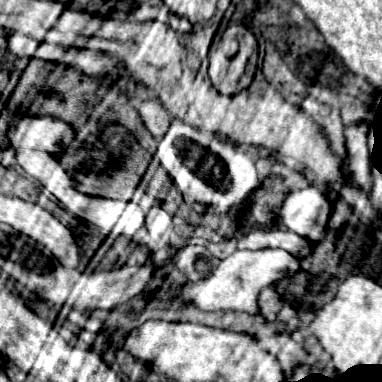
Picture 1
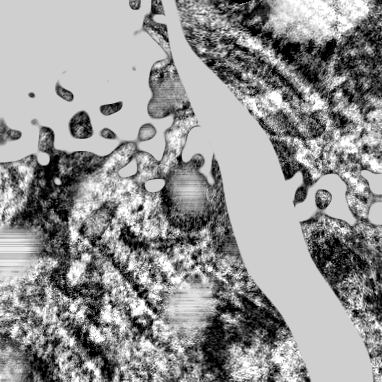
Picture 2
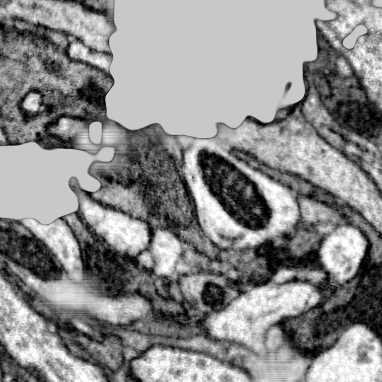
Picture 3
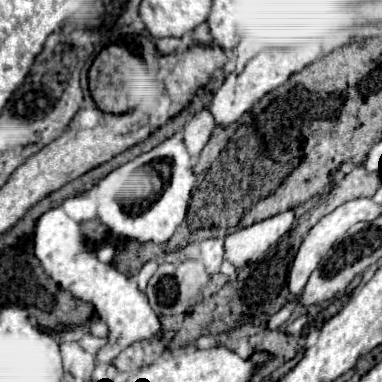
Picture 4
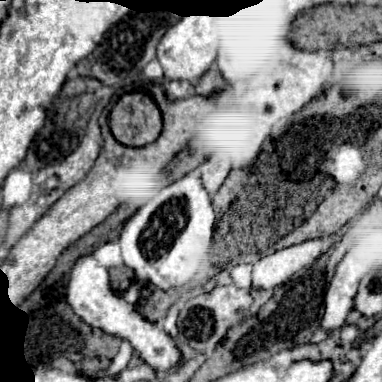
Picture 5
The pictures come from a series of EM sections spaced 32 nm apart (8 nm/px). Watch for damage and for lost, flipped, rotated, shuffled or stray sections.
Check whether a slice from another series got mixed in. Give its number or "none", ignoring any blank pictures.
2

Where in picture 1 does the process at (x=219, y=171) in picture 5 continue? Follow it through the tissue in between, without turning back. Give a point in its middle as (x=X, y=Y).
(x=155, y=119)

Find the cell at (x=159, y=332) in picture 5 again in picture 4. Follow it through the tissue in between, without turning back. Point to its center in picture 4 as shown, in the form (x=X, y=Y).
(x=117, y=300)

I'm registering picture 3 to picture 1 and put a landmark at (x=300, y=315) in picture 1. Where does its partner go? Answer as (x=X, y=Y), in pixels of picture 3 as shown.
(x=297, y=359)

